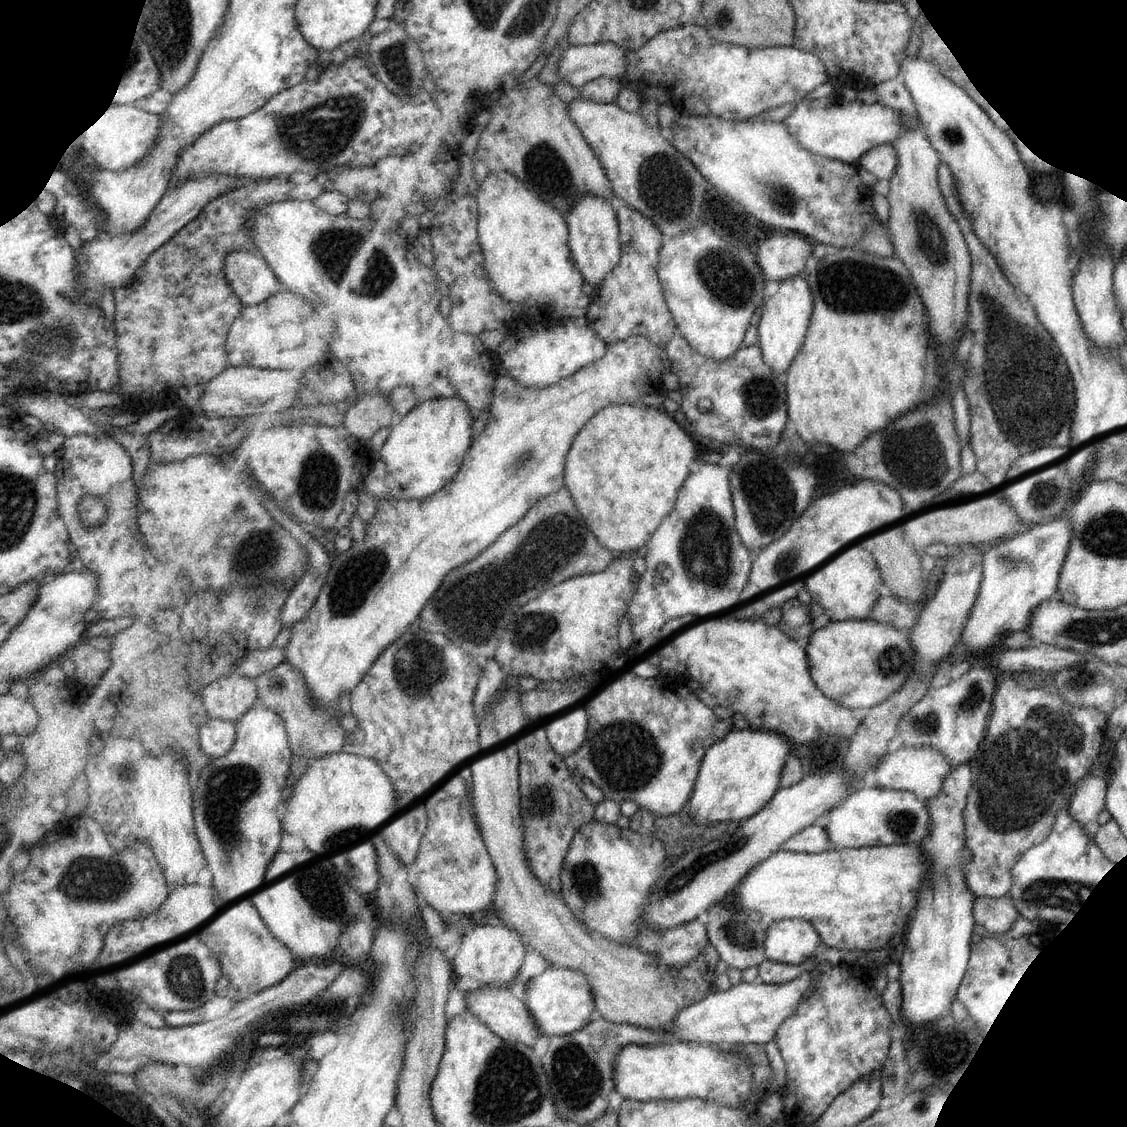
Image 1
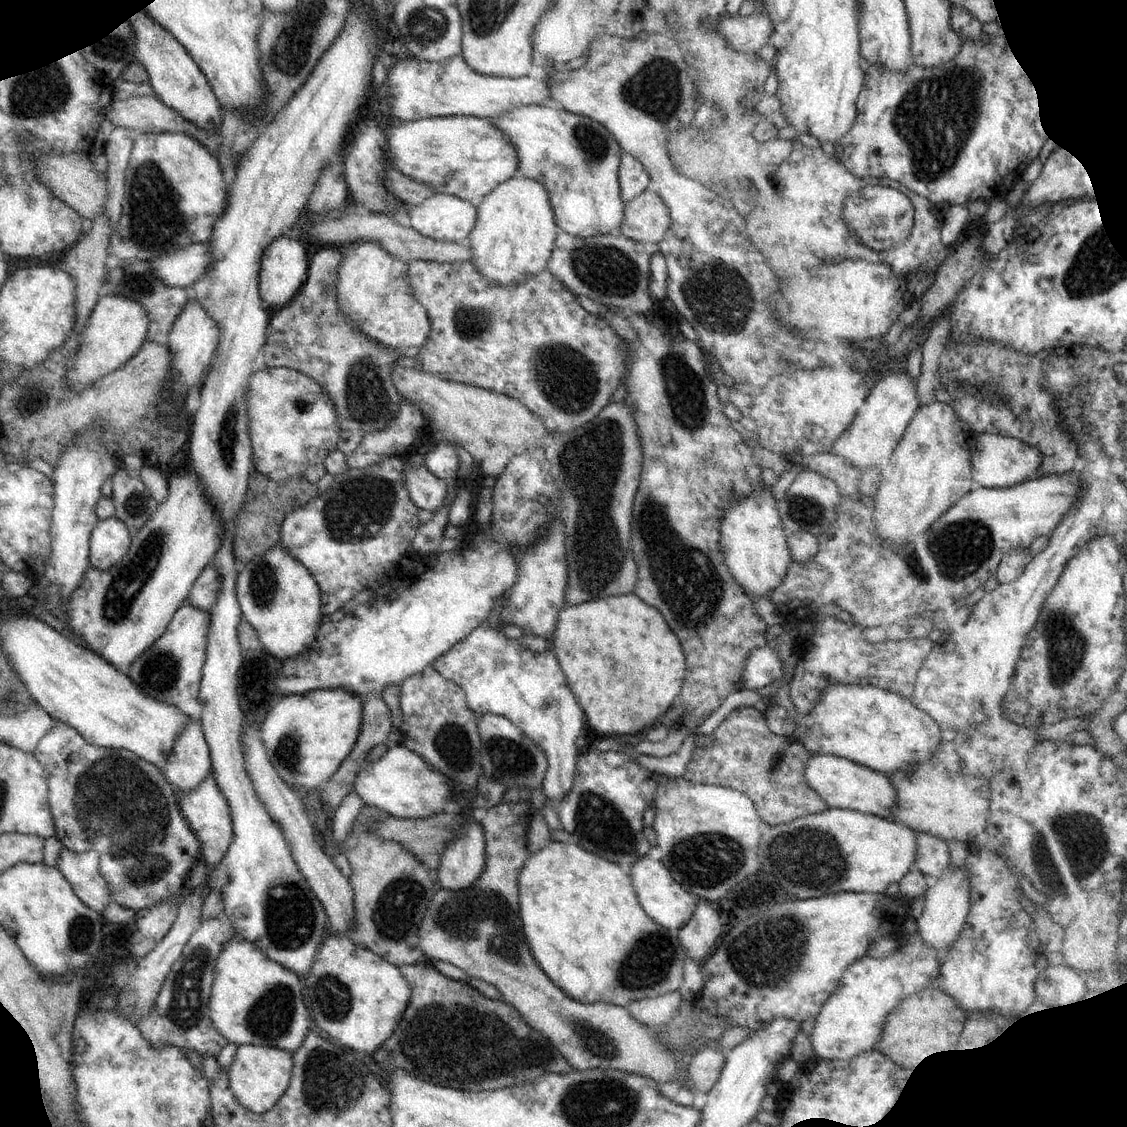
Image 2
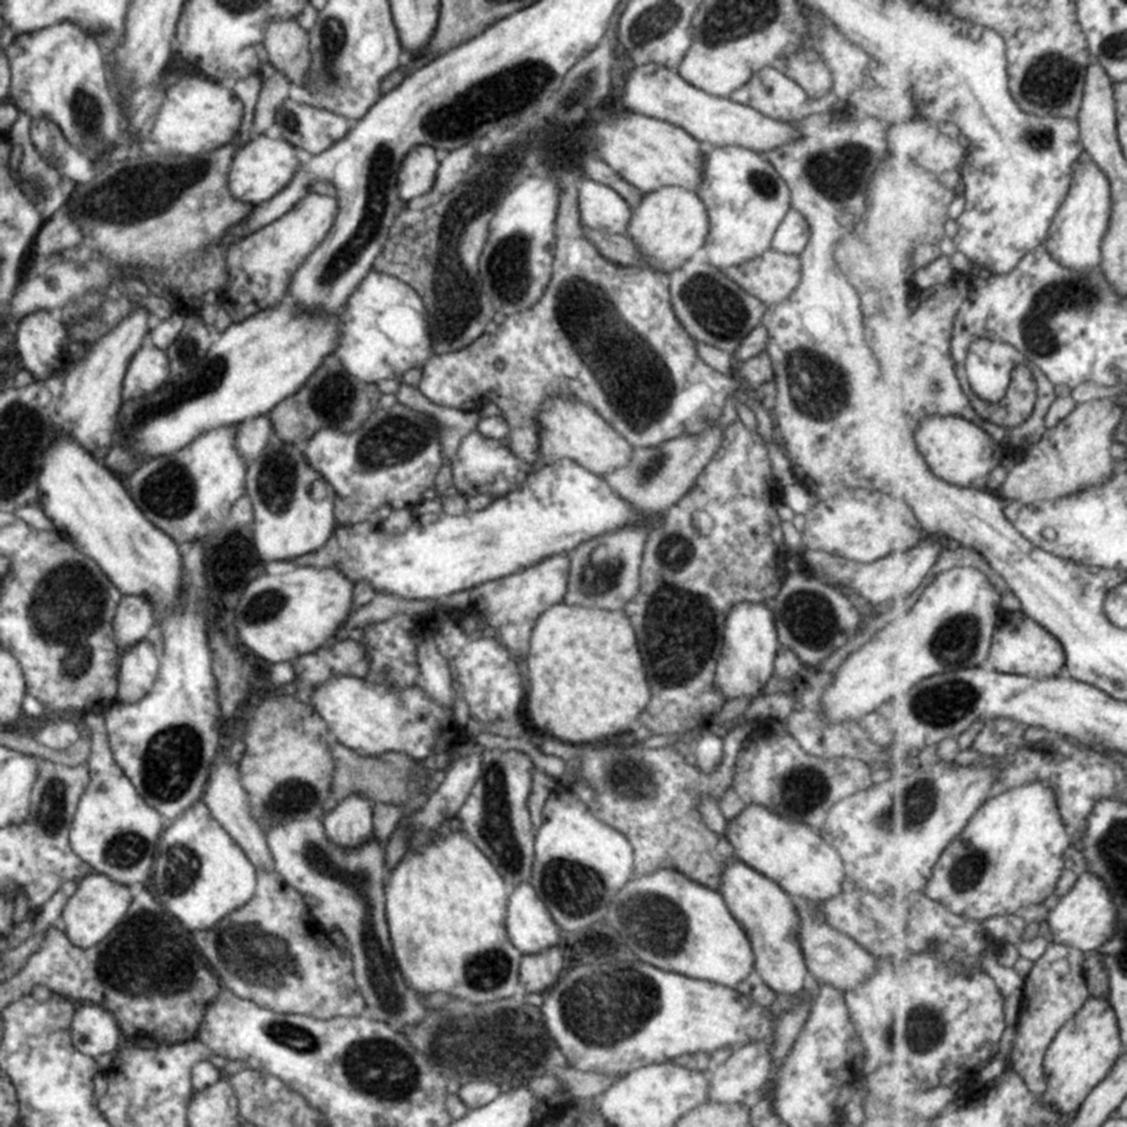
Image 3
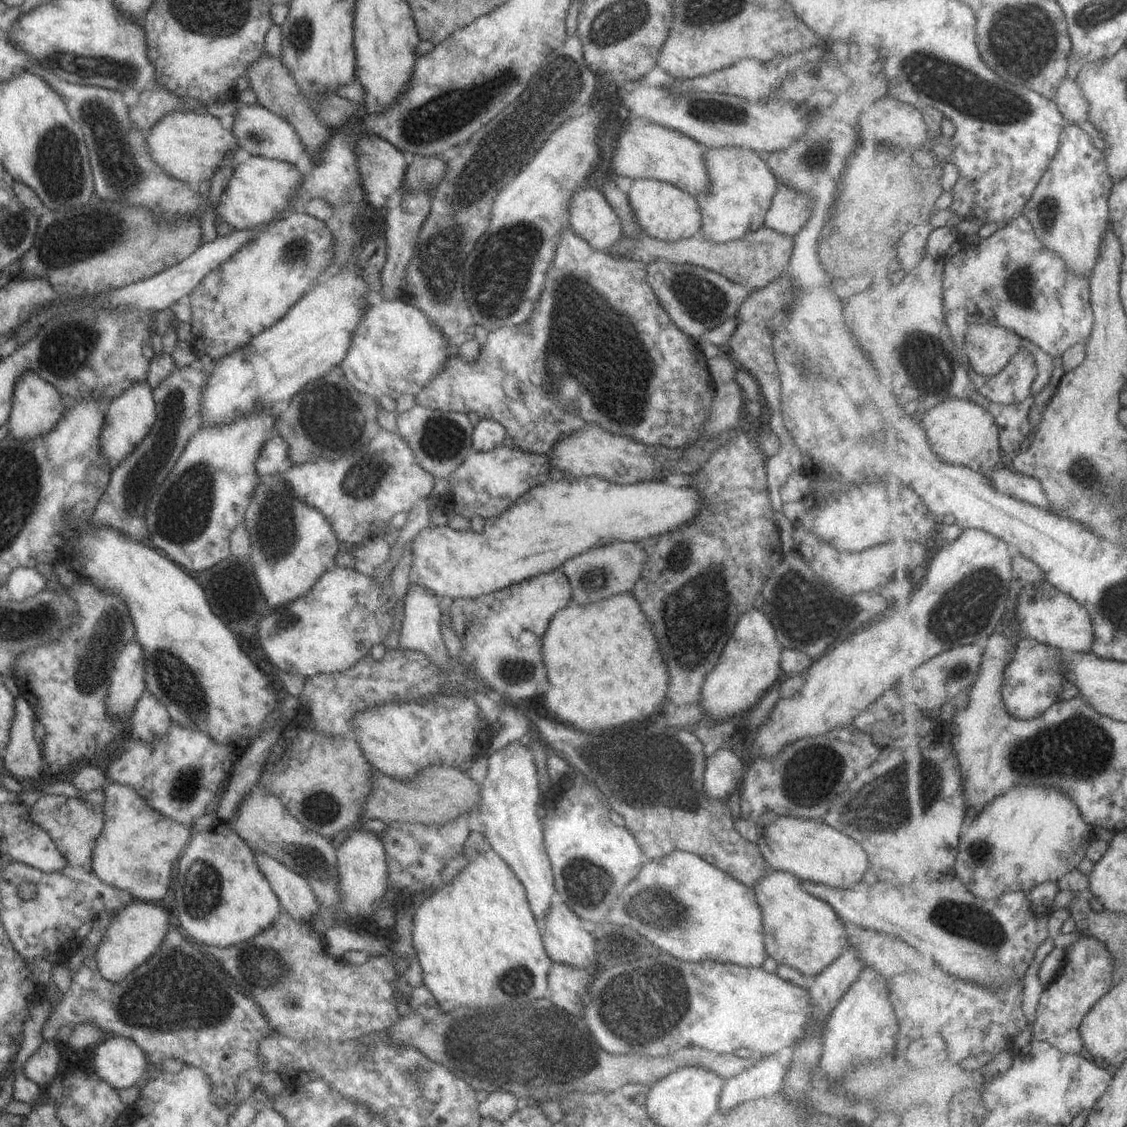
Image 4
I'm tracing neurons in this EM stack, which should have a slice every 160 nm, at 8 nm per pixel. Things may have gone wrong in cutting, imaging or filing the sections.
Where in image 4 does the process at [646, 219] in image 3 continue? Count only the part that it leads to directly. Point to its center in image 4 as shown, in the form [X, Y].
[666, 213]

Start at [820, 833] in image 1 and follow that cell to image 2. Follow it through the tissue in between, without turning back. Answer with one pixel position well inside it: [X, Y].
[202, 593]

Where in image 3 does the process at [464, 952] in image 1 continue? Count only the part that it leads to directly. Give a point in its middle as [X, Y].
[417, 170]

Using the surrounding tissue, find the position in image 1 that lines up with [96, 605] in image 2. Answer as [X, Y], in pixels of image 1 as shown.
[864, 917]

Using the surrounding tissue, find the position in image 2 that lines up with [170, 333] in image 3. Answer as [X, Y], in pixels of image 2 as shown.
[111, 511]

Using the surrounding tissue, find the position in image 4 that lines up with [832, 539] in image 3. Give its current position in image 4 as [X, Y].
[830, 521]

